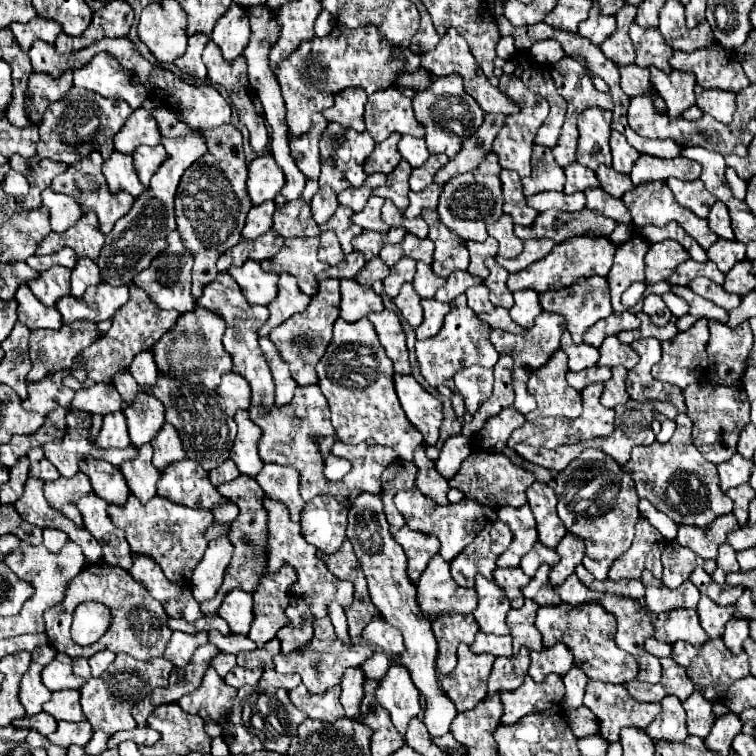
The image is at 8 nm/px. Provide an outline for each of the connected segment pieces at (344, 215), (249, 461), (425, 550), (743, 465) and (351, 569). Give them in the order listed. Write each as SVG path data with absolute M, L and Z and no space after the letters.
M338 206L338 210L334 212L334 216L332 216L326 224L320 226L320 230L332 230L332 232L338 236L344 254L350 254L350 252L354 250L350 242L352 242L352 238L354 238L356 234L360 234L360 230L350 222L350 216L352 216L352 214L354 214L354 212L352 212L350 208Z
M240 410L234 416L234 420L238 424L238 436L230 450L230 458L236 462L240 474L256 478L256 474L264 466L264 462L258 456L258 440L262 436L262 430L250 420L248 410Z
M402 526L400 530L396 530L394 540L404 548L408 556L408 576L416 584L420 574L428 566L428 560L438 552L440 542L434 536L414 532L408 526Z
M738 452L728 460L718 464L718 474L720 474L720 486L722 490L730 490L734 486L746 484L750 478L750 470L752 470L752 460L742 458Z
M344 540L344 544L340 546L340 550L336 550L334 554L324 554L318 552L318 556L324 560L326 568L342 580L350 580L354 582L354 598L356 600L368 600L368 590L366 590L366 578L356 562L356 554L352 550L350 540Z

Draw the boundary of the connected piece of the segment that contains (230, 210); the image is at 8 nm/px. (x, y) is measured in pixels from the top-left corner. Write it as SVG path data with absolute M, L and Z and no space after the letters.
M158 106L152 110L152 116L158 122L160 134L164 138L186 138L186 136L200 136L204 138L208 152L202 158L204 162L192 164L178 186L176 194L176 224L182 238L182 244L194 256L192 268L192 294L194 298L202 296L202 288L218 276L216 260L228 248L240 242L240 232L244 228L244 220L252 202L246 192L246 158L242 150L242 134L232 124L222 124L214 130L192 130L188 128L172 110Z

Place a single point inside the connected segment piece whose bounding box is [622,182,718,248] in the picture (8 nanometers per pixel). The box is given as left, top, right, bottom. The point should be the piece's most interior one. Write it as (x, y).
(651, 203)

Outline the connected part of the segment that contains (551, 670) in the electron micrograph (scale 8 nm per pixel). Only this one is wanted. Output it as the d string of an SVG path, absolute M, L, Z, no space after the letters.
M562 644L542 648L540 652L530 652L530 658L532 662L528 674L534 678L534 682L542 682L548 674L564 676L574 666L570 650L566 650L566 646Z

